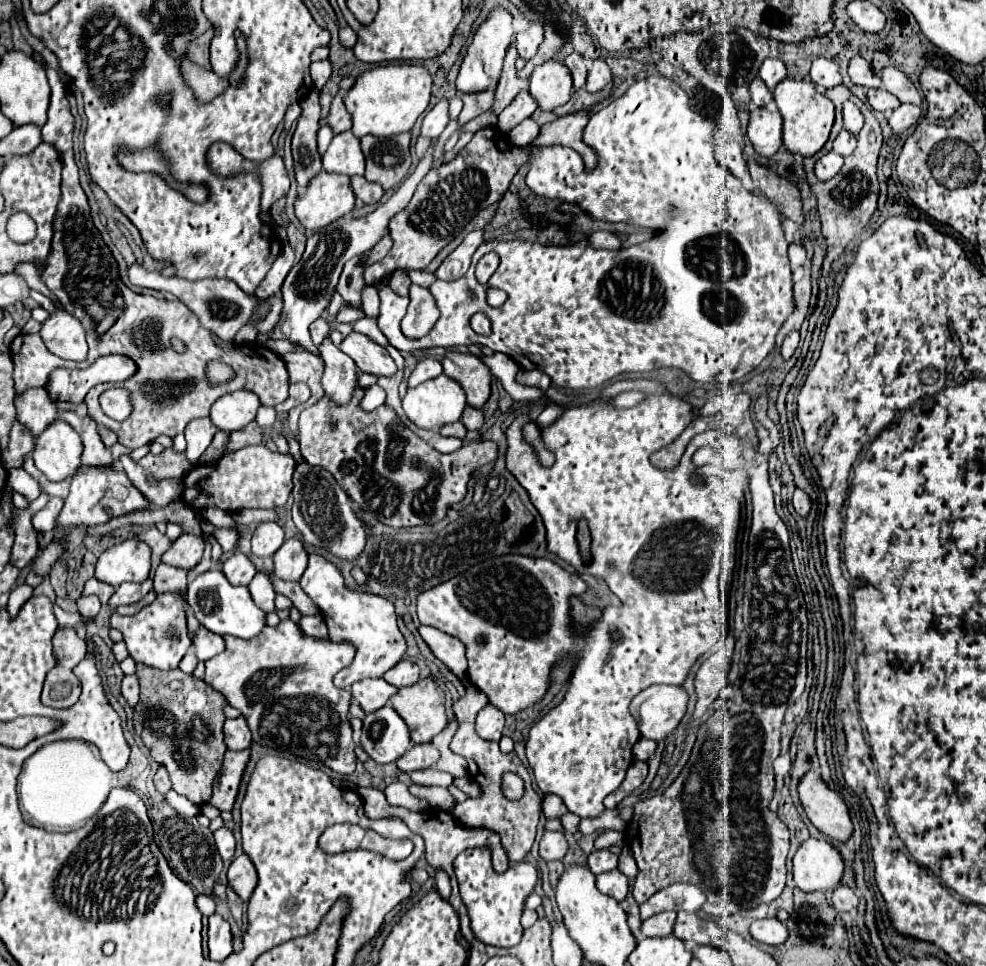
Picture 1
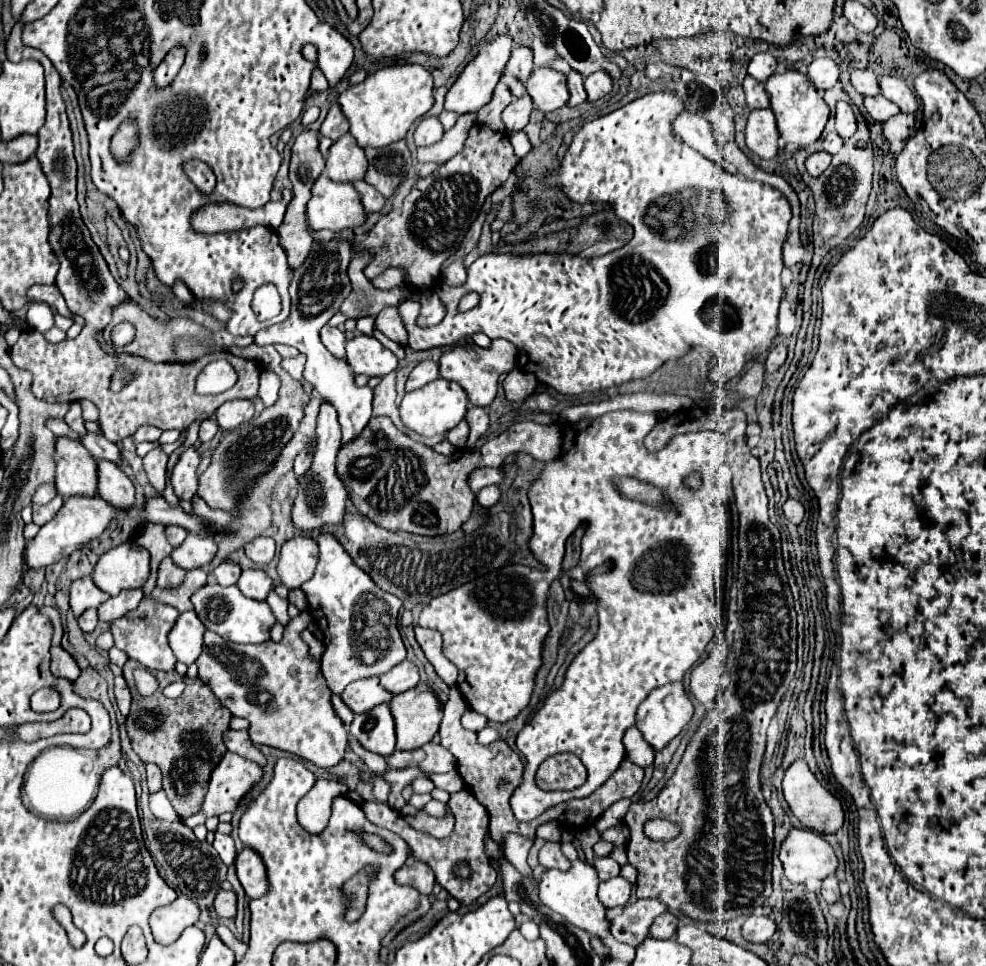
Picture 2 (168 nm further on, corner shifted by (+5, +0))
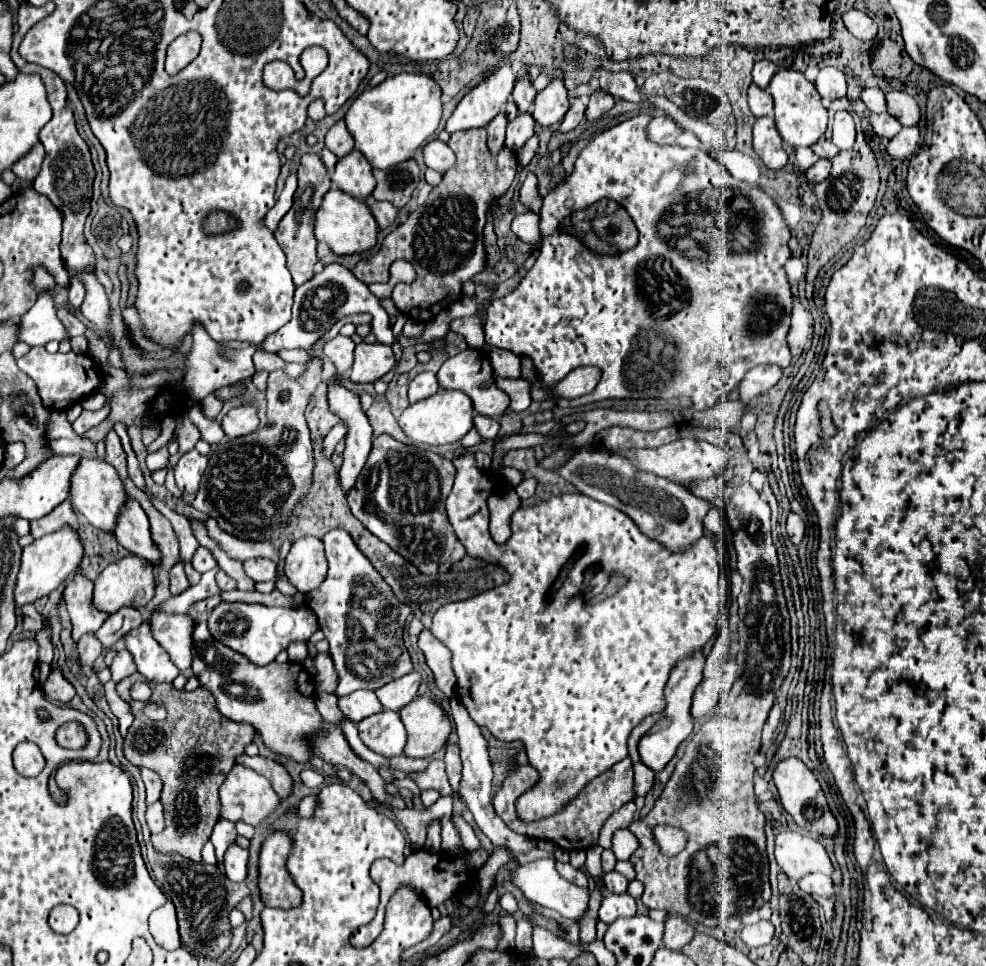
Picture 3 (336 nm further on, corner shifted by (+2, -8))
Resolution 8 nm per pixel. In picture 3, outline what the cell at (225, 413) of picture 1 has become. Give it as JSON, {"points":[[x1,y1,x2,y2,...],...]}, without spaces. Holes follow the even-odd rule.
{"points":[[242,405,236,409,230,409,222,417,222,429,230,439,248,435,258,429,258,415,252,405]]}

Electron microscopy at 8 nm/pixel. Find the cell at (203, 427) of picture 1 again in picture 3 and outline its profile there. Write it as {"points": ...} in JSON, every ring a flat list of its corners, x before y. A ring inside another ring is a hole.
{"points":[[194,403,194,405,188,409,188,417,190,417,190,421,200,429,200,435,202,435,202,439,204,439,206,443,210,443,210,445,220,443,220,439,224,437,224,431,222,431,220,423,206,419,206,417,202,415,198,403]]}

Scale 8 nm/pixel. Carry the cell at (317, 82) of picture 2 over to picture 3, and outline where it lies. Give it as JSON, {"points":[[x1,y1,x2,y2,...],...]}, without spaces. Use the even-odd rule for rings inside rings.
{"points":[[314,99,310,105,308,105,308,117,312,121,320,121,326,117,326,111,324,111,324,101,322,99]]}

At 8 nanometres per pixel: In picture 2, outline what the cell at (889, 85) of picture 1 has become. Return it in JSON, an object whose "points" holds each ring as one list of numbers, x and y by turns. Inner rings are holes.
{"points":[[885,75,885,77,881,77,879,85,881,85,881,95,887,97,889,101,893,101,903,113,915,113,917,111,917,99,903,79]]}

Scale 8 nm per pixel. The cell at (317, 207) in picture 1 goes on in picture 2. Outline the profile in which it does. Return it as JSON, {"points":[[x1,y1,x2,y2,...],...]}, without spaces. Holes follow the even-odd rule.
{"points":[[325,173,317,179,313,185,313,197,307,203,307,223,313,231,329,229,329,231,343,231,343,229,355,229,363,225,367,219,365,209,361,205,361,197,355,191,351,183,333,183]]}

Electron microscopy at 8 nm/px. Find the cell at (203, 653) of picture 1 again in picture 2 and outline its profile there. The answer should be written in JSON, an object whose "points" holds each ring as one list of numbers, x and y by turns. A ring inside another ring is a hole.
{"points":[[185,611,177,617,173,629,169,631,169,647,173,649,177,661,191,665,203,651,205,627,197,619,195,611]]}

